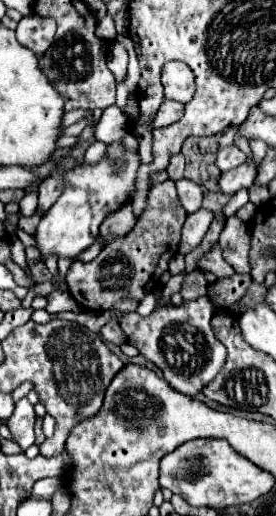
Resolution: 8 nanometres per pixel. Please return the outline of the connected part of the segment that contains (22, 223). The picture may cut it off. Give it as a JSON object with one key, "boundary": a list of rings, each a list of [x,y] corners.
{"boundary":[[[18,212],[19,215],[19,223],[18,228],[23,230],[24,232],[28,233],[29,235],[33,236],[35,234],[37,225],[41,219],[41,216],[38,212],[35,212],[30,217],[24,217]]]}

